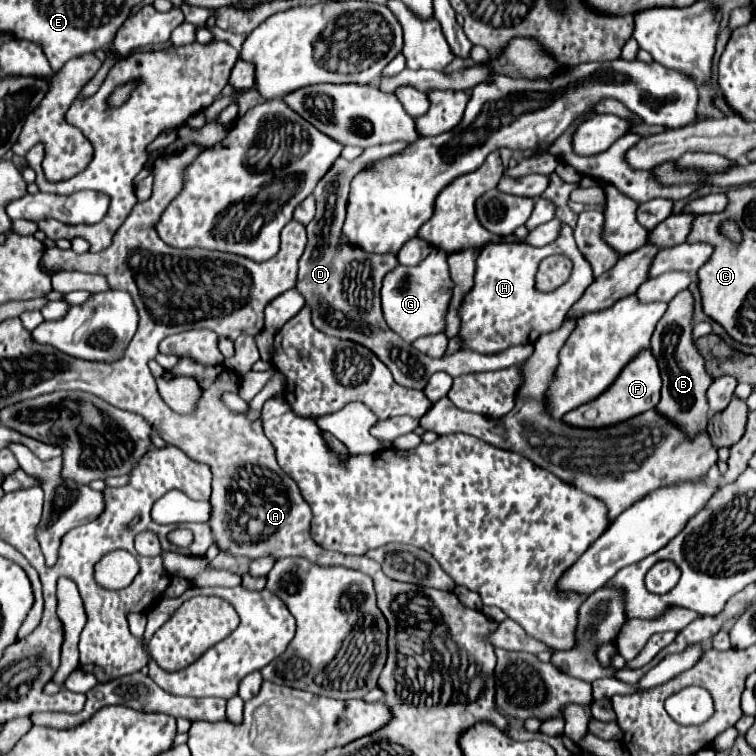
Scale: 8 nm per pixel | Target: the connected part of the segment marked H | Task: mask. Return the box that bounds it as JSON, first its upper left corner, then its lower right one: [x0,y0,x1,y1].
[458,224,592,353]

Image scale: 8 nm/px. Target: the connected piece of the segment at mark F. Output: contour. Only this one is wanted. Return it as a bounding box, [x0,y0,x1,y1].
[562,349,662,429]

